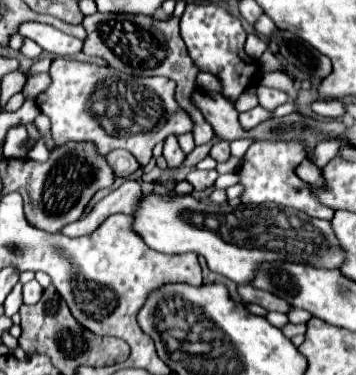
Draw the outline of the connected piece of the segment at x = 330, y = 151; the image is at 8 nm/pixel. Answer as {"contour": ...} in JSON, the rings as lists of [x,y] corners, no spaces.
{"contour":[[[322,141],[316,147],[316,165],[324,167],[328,161],[332,161],[332,157],[336,157],[340,147],[340,141]]]}

